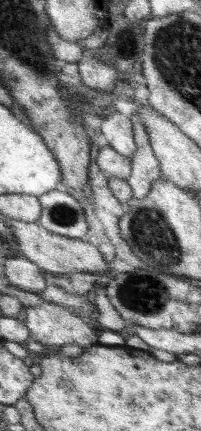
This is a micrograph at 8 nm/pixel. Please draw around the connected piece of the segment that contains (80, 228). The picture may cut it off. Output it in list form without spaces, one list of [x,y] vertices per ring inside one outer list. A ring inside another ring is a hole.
[[[49,191],[39,197],[43,212],[37,220],[49,232],[81,239],[87,232],[85,211],[76,197],[68,191]]]

